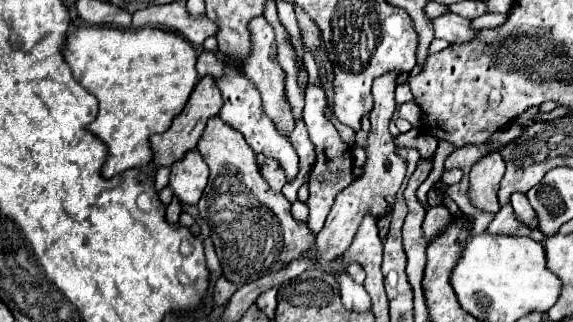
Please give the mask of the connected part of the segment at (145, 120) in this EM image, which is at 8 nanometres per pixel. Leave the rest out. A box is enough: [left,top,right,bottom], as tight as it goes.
[64,26,198,178]

